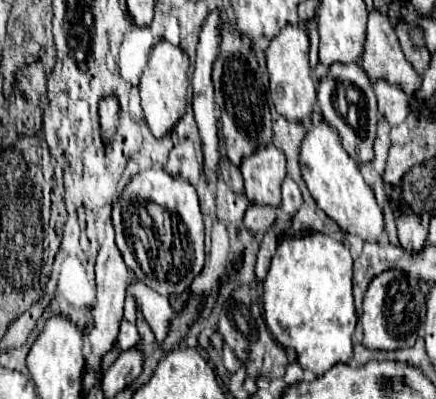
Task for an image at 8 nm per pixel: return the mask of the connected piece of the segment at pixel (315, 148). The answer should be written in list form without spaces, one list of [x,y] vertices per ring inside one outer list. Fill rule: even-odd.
[[[312,117],[306,125],[306,135],[300,145],[300,171],[310,195],[330,219],[364,241],[378,239],[384,229],[384,211],[376,203],[372,189],[364,183],[354,159],[344,151],[338,131],[322,117]]]

